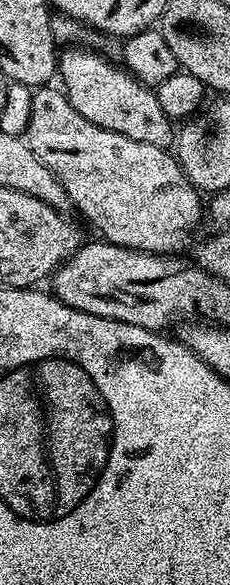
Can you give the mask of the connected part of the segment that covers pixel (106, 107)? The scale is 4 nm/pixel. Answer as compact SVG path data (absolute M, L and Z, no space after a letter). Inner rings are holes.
M70 46L65 51L60 56L61 87L77 112L100 127L124 134L136 142L149 142L164 149L171 147L172 122L162 112L154 110L158 106L158 93L153 87L140 86L136 77L122 66L106 66L110 68L96 73L90 84L86 71L104 64L103 57L81 46ZM90 104L94 109L90 109Z

